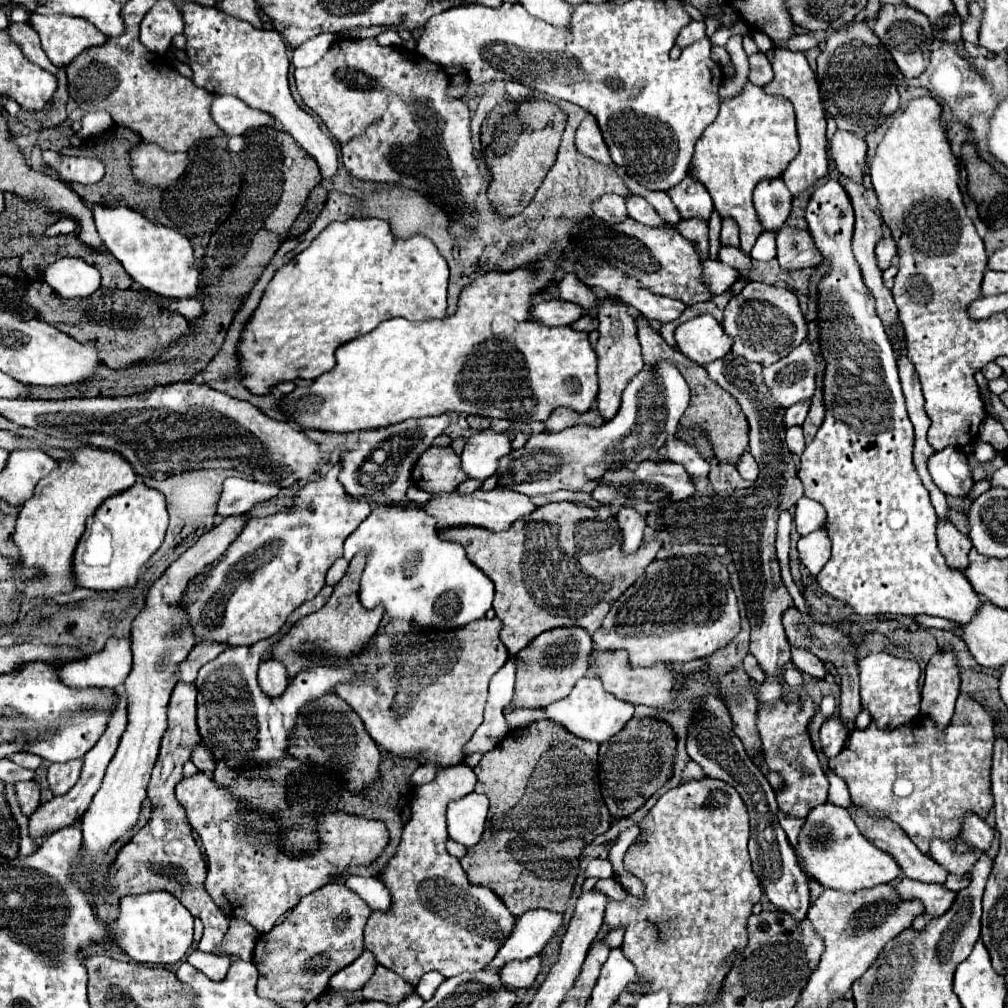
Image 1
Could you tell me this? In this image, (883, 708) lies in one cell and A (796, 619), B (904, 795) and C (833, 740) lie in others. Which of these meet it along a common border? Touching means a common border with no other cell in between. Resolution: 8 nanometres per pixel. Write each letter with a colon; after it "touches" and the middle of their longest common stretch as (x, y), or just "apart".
A: touches (859, 684)
B: touches (895, 727)
C: apart

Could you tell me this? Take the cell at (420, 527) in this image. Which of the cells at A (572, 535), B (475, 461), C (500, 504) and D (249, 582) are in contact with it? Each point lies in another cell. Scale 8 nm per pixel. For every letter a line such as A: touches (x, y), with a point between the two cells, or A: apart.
A: touches (471, 564)
B: apart
C: touches (414, 508)
D: touches (354, 530)

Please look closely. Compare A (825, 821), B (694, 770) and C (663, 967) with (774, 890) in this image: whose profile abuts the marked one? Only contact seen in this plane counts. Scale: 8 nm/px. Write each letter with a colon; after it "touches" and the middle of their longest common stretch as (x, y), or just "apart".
A: touches (799, 862)
B: touches (700, 766)
C: touches (749, 827)

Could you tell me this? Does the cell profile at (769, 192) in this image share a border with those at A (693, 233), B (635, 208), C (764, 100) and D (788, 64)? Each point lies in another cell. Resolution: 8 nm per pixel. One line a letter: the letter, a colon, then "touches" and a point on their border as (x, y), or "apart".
A: apart
B: apart
C: touches (753, 203)
D: touches (786, 186)

